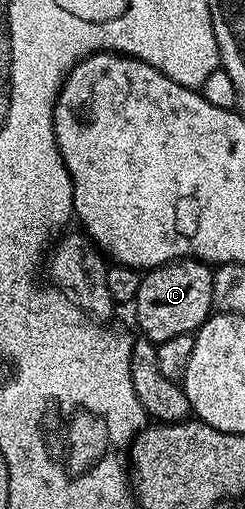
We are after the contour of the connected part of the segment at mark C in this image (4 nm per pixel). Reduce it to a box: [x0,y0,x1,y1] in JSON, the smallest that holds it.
[135,258,215,342]

